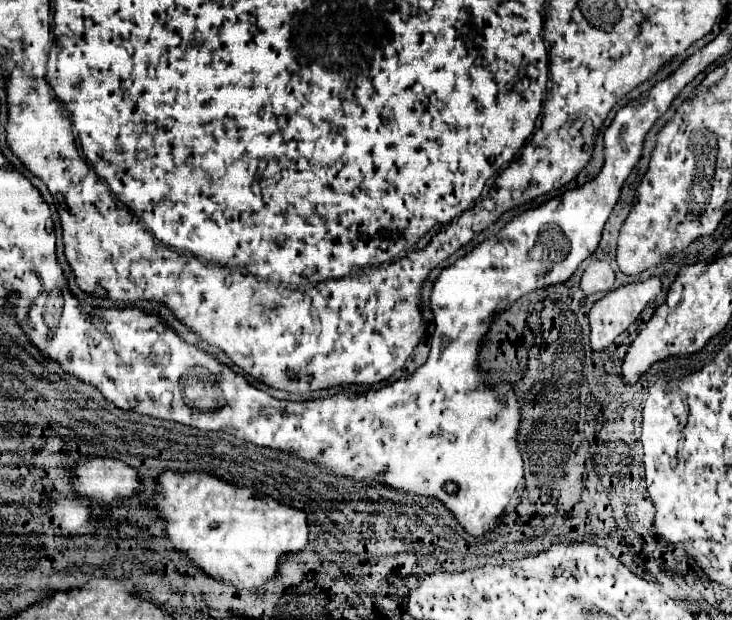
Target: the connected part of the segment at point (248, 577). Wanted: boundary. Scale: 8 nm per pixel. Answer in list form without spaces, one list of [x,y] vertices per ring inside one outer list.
[[[165,470],[159,476],[161,482],[161,496],[147,502],[155,506],[161,516],[167,520],[167,538],[171,546],[179,552],[185,552],[189,560],[207,572],[213,578],[225,580],[239,590],[255,590],[265,584],[277,572],[277,562],[283,554],[299,552],[307,546],[309,540],[309,524],[305,510],[293,508],[271,496],[259,496],[253,486],[237,486],[227,482],[211,472],[179,472],[179,470]]]

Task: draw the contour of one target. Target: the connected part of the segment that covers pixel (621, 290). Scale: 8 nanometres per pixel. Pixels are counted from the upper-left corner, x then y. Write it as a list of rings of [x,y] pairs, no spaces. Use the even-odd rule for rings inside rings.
[[[651,276],[643,282],[635,282],[635,284],[627,284],[627,286],[619,286],[619,288],[611,288],[603,298],[599,298],[591,312],[589,312],[589,324],[591,324],[591,346],[593,350],[603,350],[609,344],[615,342],[615,338],[625,332],[641,314],[641,310],[653,302],[661,292],[661,280],[657,276]]]

